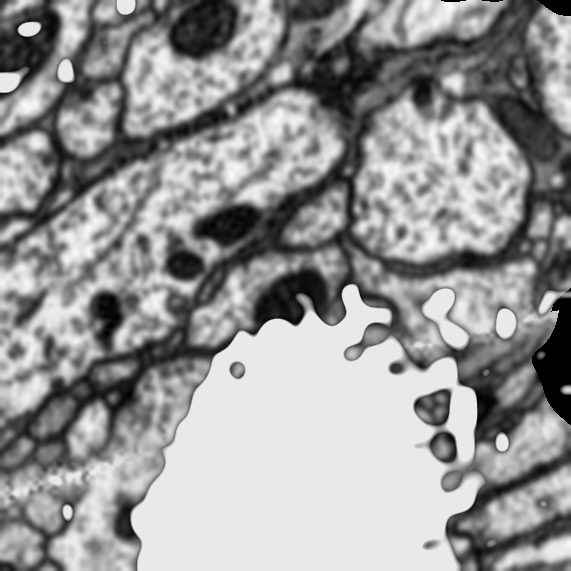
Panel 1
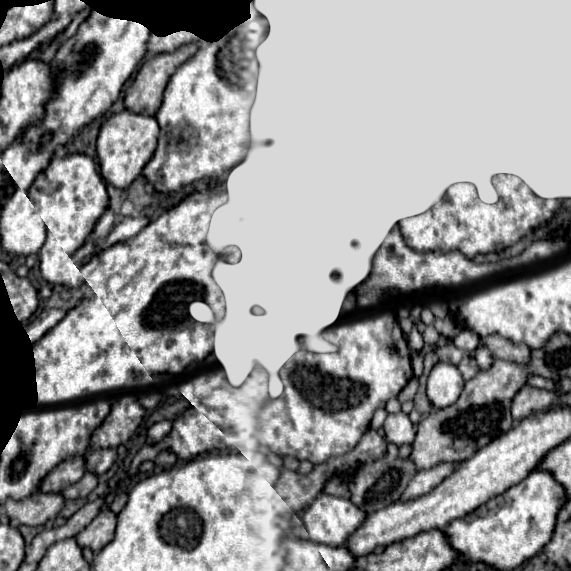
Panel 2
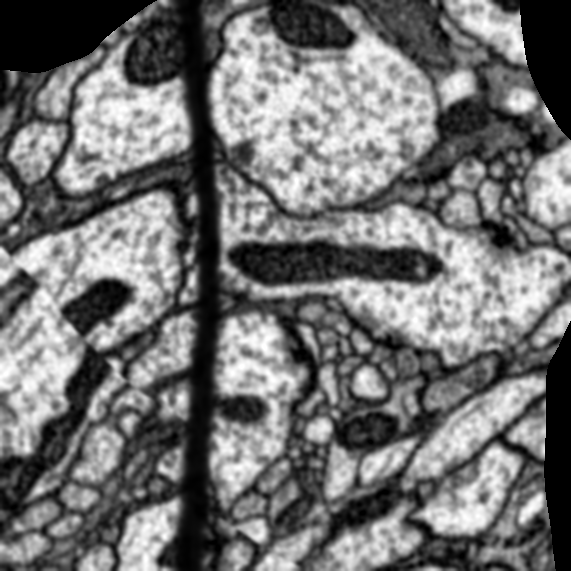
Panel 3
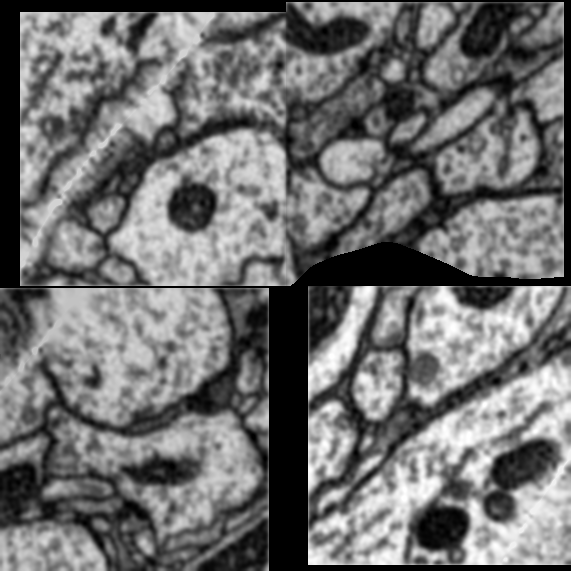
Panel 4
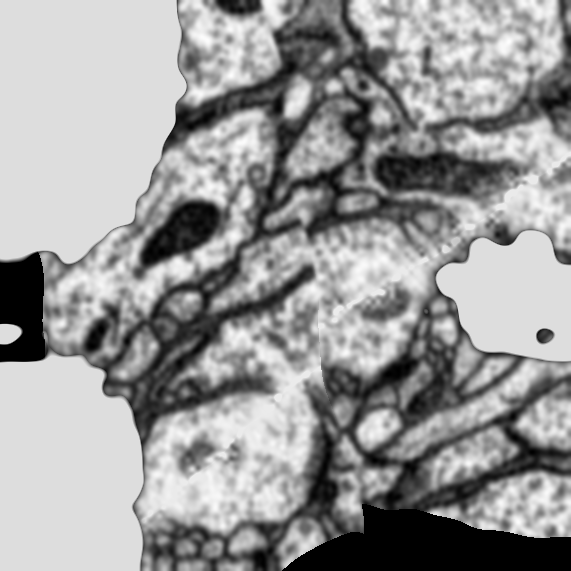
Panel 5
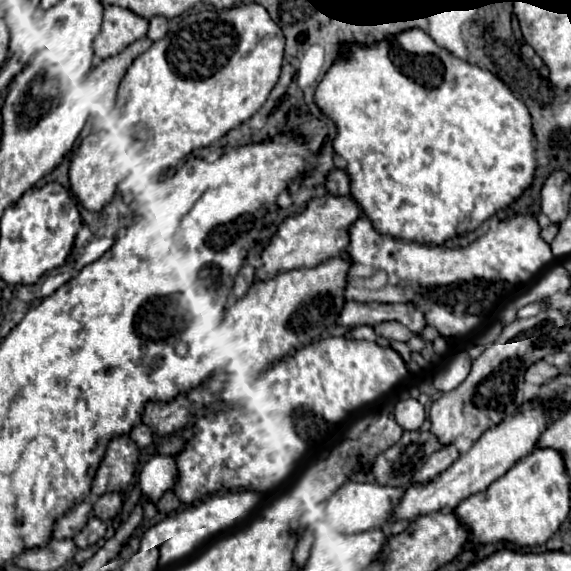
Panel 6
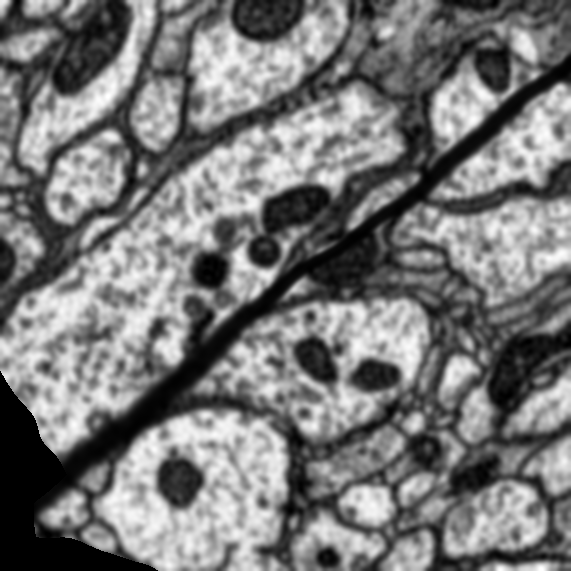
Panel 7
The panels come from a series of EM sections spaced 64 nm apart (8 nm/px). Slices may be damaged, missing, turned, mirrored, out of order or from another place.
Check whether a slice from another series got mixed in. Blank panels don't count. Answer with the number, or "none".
none

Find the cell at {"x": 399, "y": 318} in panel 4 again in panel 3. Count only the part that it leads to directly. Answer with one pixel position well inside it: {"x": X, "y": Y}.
{"x": 54, "y": 100}

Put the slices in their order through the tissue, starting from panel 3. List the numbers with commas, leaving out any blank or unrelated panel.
3, 5, 2, 6, 4, 7, 1

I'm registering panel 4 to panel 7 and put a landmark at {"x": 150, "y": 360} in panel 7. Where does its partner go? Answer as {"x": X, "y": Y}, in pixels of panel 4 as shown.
{"x": 97, "y": 60}

